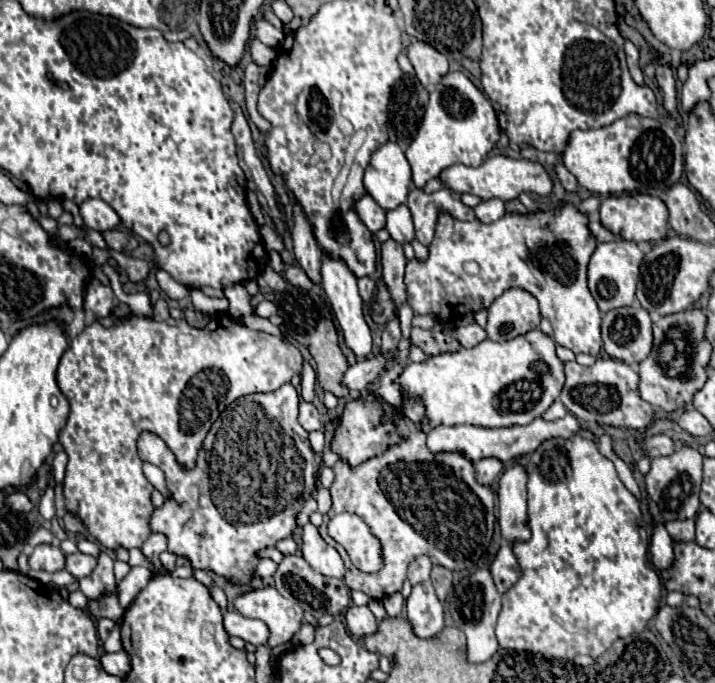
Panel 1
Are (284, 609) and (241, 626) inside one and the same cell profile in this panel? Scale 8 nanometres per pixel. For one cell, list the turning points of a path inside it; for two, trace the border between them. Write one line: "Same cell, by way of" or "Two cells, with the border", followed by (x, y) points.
Two cells, with the border (235, 610), (240, 612), (242, 616), (261, 620), (268, 626), (268, 630), (270, 630), (269, 646)

